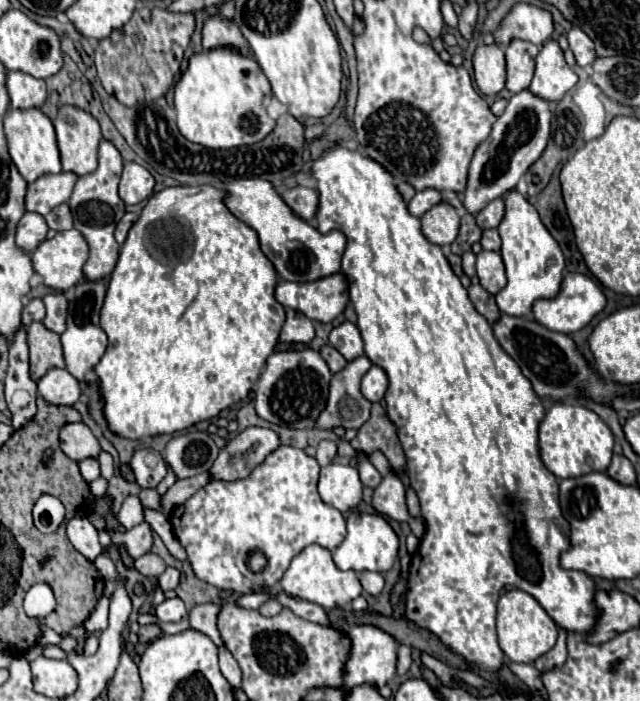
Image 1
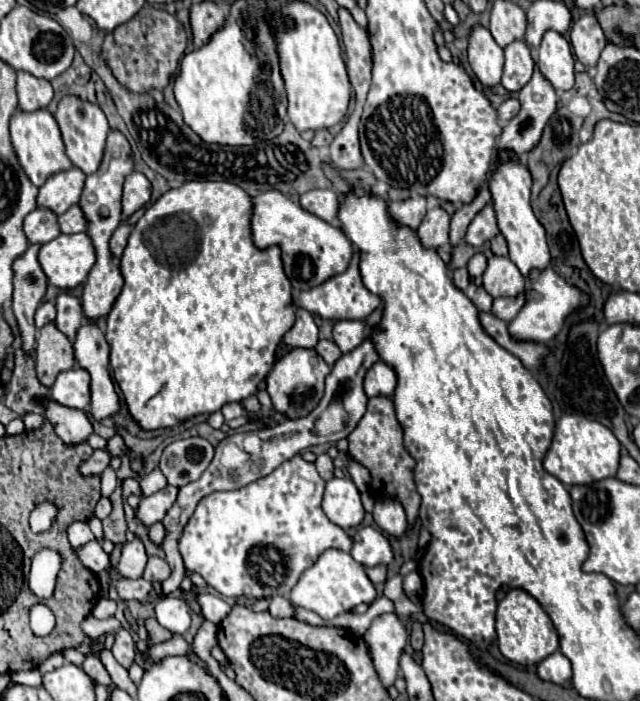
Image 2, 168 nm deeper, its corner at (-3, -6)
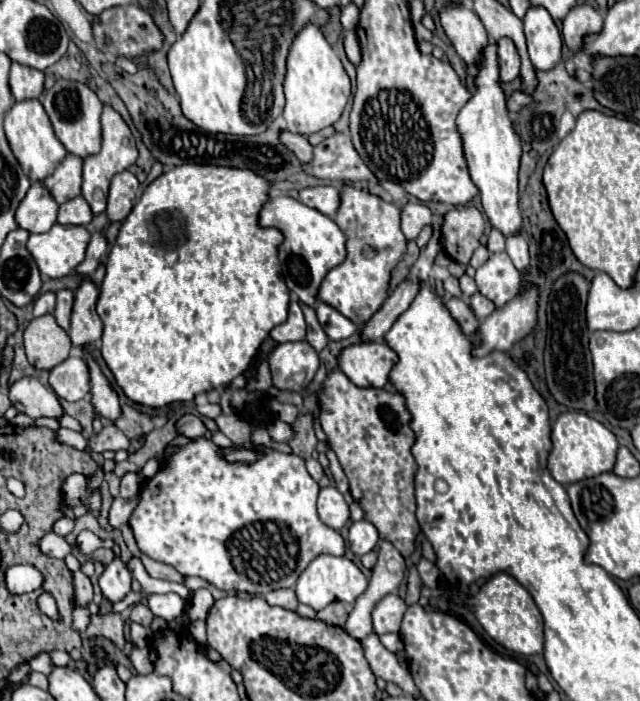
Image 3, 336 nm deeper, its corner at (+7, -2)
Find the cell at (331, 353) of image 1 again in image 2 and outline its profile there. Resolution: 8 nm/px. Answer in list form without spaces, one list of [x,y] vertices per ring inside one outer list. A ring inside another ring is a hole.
[[[320,339],[314,349],[316,349],[316,353],[318,353],[328,365],[334,365],[334,363],[338,361],[338,357],[342,355],[342,351],[338,349],[338,345],[336,345],[334,341],[326,341],[326,339]]]

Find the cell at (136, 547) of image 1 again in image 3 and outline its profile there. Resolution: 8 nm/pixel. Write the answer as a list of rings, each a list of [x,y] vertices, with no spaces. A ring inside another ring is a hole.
[[[116,555],[106,567],[104,573],[100,575],[100,589],[102,595],[116,603],[120,599],[124,599],[124,595],[130,591],[130,583],[132,583],[132,575],[128,565],[120,559],[120,555]]]

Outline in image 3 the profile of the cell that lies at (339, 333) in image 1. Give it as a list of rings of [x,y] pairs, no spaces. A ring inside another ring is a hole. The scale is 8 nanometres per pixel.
[[[320,303],[318,309],[316,309],[316,315],[318,315],[318,321],[322,325],[322,329],[326,331],[328,339],[330,341],[342,341],[342,339],[348,339],[350,335],[356,333],[356,325],[344,317],[342,313],[338,313],[334,307],[326,305],[326,303]]]

